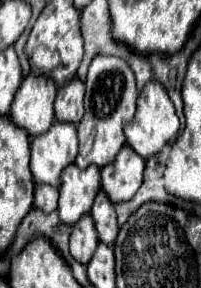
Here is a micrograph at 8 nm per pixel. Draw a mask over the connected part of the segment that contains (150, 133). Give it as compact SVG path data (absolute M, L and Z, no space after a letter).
M150 81L144 85L144 89L138 95L136 101L136 115L132 119L132 123L124 125L124 135L126 135L126 143L144 159L156 155L176 133L178 133L178 117L174 113L174 105L164 89L162 83L158 81Z

